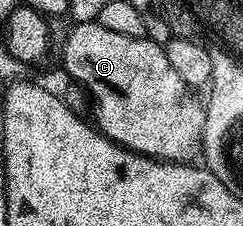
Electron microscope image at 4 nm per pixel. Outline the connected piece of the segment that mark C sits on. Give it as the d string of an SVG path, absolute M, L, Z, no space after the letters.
M96 20L86 24L74 23L73 29L65 36L65 46L61 50L61 60L65 63L65 72L81 85L90 95L91 104L97 107L96 127L102 136L115 141L132 152L141 156L151 156L155 160L171 160L174 162L189 162L198 155L203 134L204 119L177 120L181 112L192 106L193 100L190 89L175 74L171 62L167 62L167 54L162 45L140 36L127 38L127 34L115 34L107 30L107 26Z

